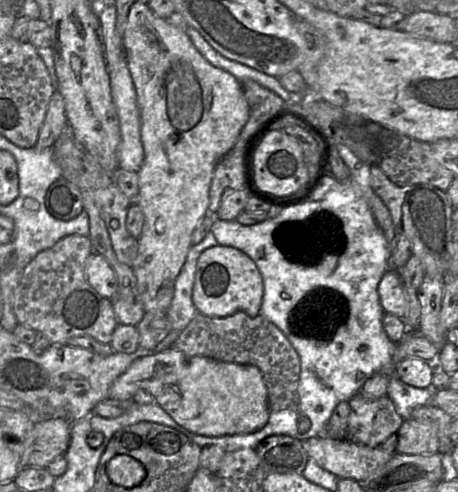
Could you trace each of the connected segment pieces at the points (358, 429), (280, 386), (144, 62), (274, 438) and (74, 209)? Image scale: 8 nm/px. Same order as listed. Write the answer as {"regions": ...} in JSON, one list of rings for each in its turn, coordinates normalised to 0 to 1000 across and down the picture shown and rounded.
{"regions":[[[[782,799],[760,815],[760,821],[764,841],[755,892],[788,904],[830,909],[845,890],[869,878],[882,858],[882,852],[865,837],[860,819],[847,805],[808,809]]],[[[515,634],[493,644],[459,644],[430,636],[393,675],[378,705],[410,724],[448,724],[561,746],[583,789],[590,835],[624,833],[651,819],[653,722],[616,673],[572,638],[544,642]]],[[[306,2],[288,8],[266,87],[297,185],[314,301],[297,409],[314,437],[314,459],[301,484],[301,512],[288,547],[317,634],[360,636],[378,608],[382,569],[419,500],[421,470],[443,441],[459,437],[456,388],[467,346],[517,289],[544,242],[546,220],[526,167],[459,130],[402,59],[341,33],[323,8]]],[[[594,884],[557,911],[579,961],[659,965],[675,927],[662,900],[624,884]]],[[[142,362],[120,368],[103,386],[98,415],[124,445],[148,449],[183,429],[172,382]]]]}

